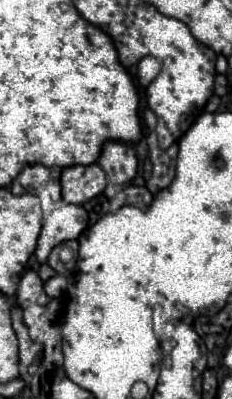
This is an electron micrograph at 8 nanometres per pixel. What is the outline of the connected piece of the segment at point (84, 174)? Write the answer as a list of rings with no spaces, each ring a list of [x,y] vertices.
[[[99,163],[71,165],[63,169],[61,175],[63,199],[67,203],[82,205],[103,193],[107,185],[107,175]]]

